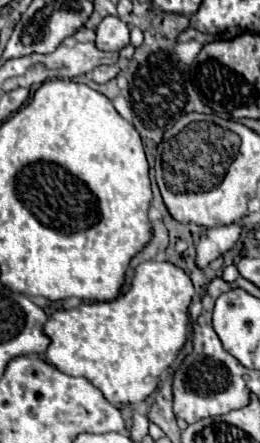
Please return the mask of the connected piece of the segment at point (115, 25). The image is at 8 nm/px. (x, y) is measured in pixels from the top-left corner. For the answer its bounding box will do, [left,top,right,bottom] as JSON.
[95,16,129,50]

